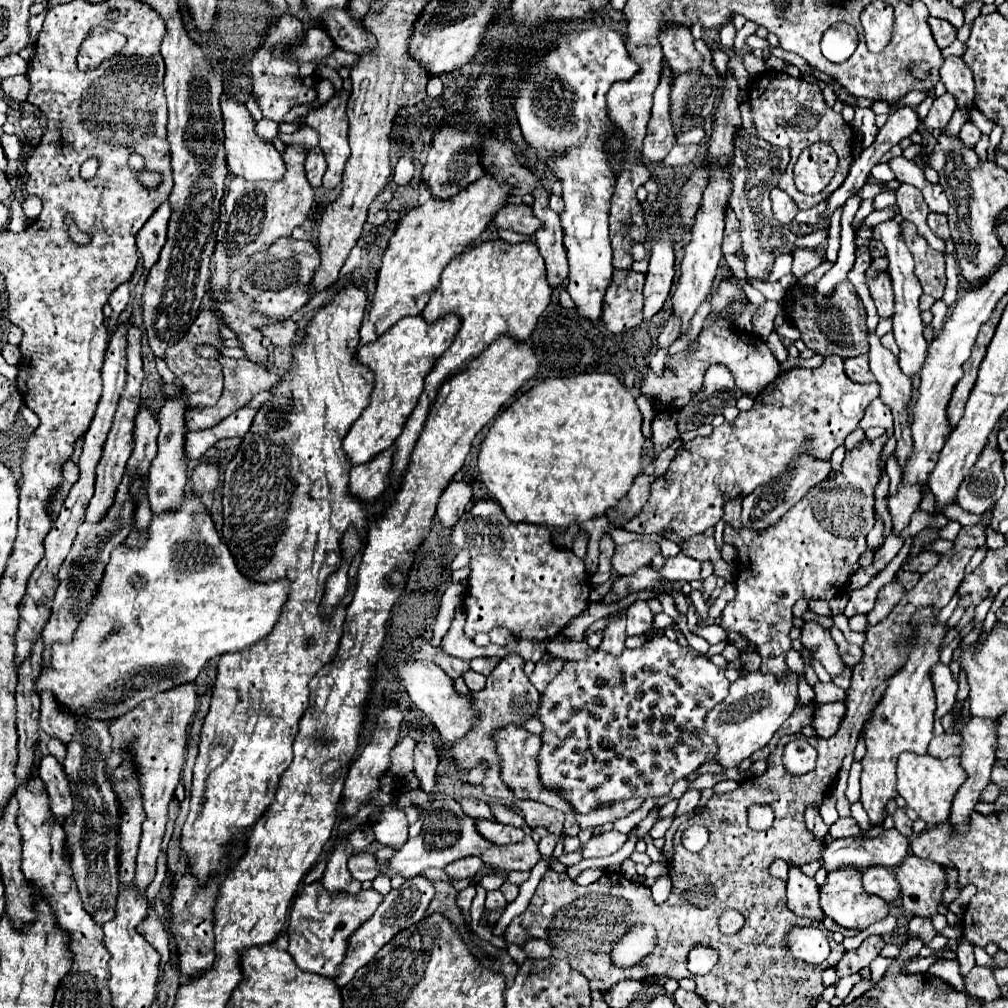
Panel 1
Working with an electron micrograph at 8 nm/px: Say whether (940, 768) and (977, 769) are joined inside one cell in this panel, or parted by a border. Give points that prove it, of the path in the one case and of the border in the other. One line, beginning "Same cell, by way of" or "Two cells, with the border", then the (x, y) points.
Two cells, with the border (948, 820), (956, 793), (968, 778), (968, 772), (961, 766), (960, 758)

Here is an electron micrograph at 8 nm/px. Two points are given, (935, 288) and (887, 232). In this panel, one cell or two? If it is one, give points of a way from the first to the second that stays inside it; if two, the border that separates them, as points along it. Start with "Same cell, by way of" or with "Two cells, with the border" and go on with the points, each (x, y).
Two cells, with the border (900, 224), (902, 234), (899, 238), (903, 240), (914, 258), (915, 272), (921, 283), (923, 294)

